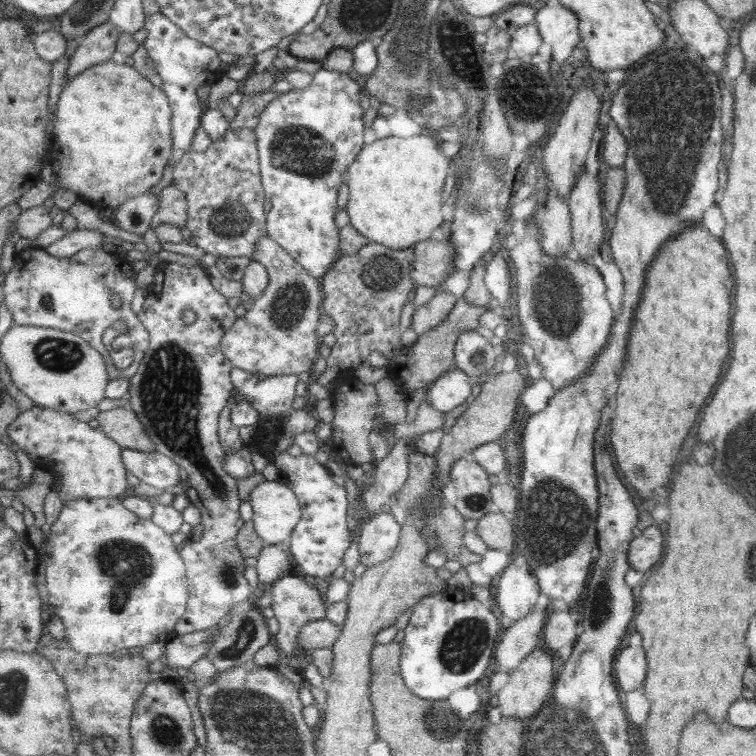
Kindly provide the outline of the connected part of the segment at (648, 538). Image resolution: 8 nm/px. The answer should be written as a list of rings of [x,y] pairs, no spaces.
[[[656,526],[645,528],[634,537],[627,550],[628,565],[638,572],[650,570],[664,552],[664,538]]]

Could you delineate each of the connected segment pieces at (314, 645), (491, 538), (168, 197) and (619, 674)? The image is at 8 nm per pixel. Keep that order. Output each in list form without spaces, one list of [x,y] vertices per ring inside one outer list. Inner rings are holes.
[[[313,620],[306,623],[298,634],[298,645],[307,652],[318,649],[330,649],[342,634],[342,627],[338,627],[331,620]]]
[[[500,511],[488,512],[478,519],[474,529],[486,543],[488,549],[498,549],[509,554],[514,550],[515,534],[513,522]]]
[[[176,186],[164,187],[159,209],[152,217],[150,228],[155,230],[161,223],[170,223],[181,230],[188,216],[186,195]]]
[[[626,647],[618,651],[613,661],[613,676],[624,692],[638,690],[646,678],[646,656],[642,648]]]

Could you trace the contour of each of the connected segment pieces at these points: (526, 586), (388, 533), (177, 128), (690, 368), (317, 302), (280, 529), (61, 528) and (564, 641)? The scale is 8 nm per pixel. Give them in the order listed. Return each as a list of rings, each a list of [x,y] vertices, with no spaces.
[[[528,564],[508,566],[498,578],[496,602],[499,616],[507,624],[512,624],[524,618],[537,604],[541,595],[538,579],[528,567]]]
[[[381,511],[358,526],[355,540],[360,551],[360,564],[366,569],[391,558],[399,543],[401,524],[392,513]]]
[[[161,12],[147,16],[143,28],[146,30],[146,39],[142,46],[163,80],[160,88],[166,94],[173,112],[171,136],[174,148],[167,164],[175,166],[182,156],[190,151],[194,134],[201,128],[201,117],[206,104],[198,98],[198,88],[214,85],[218,79],[227,74],[228,64],[218,57],[217,50],[186,36],[177,24]]]
[[[694,226],[694,228],[686,228],[678,238],[670,237],[665,243],[661,244],[659,251],[654,255],[652,262],[649,264],[648,272],[646,272],[646,284],[642,288],[642,300],[638,304],[638,310],[634,312],[632,318],[632,328],[630,328],[630,338],[628,338],[628,348],[626,348],[626,362],[622,366],[620,378],[618,378],[618,390],[616,390],[616,418],[612,420],[612,432],[610,432],[610,442],[618,460],[618,466],[622,468],[622,474],[626,476],[626,480],[638,490],[638,494],[642,498],[650,498],[652,490],[656,486],[664,486],[670,480],[672,474],[672,462],[676,462],[680,446],[684,442],[684,438],[688,436],[688,430],[692,428],[692,424],[698,418],[698,412],[692,410],[700,410],[708,398],[708,394],[712,394],[714,386],[718,384],[720,370],[722,364],[726,360],[726,356],[730,354],[730,342],[728,342],[728,328],[730,328],[730,310],[732,310],[732,302],[730,296],[734,294],[734,280],[730,280],[730,270],[728,270],[728,252],[724,250],[724,246],[702,226]]]
[[[262,238],[256,244],[256,250],[251,256],[266,268],[269,283],[263,293],[255,299],[252,307],[244,316],[238,317],[235,323],[222,335],[220,350],[234,367],[249,372],[250,376],[270,378],[272,376],[298,375],[302,372],[312,371],[315,360],[319,356],[321,337],[316,335],[316,326],[320,320],[322,292],[320,280],[314,278],[301,264],[298,264],[289,254],[281,248],[272,238]]]
[[[276,481],[261,482],[250,493],[256,534],[268,545],[284,545],[301,517],[294,491]]]
[[[74,499],[66,501],[56,521],[51,524],[50,534],[44,540],[46,570],[44,570],[44,583],[48,590],[48,603],[51,614],[59,616],[66,630],[65,640],[70,643],[76,652],[83,655],[112,654],[122,648],[144,647],[149,643],[165,644],[175,635],[174,628],[181,616],[186,613],[188,601],[188,582],[186,568],[179,553],[178,546],[174,545],[171,534],[164,532],[151,519],[143,519],[130,512],[118,499]]]
[[[554,610],[548,616],[545,625],[543,631],[544,642],[542,645],[546,649],[558,651],[560,648],[564,648],[564,646],[577,642],[575,632],[577,625],[569,611]]]

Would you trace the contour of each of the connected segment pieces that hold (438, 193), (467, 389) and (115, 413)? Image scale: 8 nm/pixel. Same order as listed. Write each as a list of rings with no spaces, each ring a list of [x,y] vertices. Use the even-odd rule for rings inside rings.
[[[390,136],[364,145],[346,175],[349,199],[345,209],[350,217],[349,225],[369,242],[396,251],[413,248],[418,242],[431,239],[432,232],[445,222],[440,209],[444,202],[442,188],[450,168],[448,158],[436,146],[429,136],[414,136],[406,140]]]
[[[453,367],[442,374],[427,392],[432,408],[440,412],[450,412],[464,404],[471,395],[474,377],[468,377],[463,370]]]
[[[120,407],[100,411],[97,417],[99,428],[106,436],[117,442],[122,449],[132,448],[140,452],[152,452],[154,443],[132,409]]]

